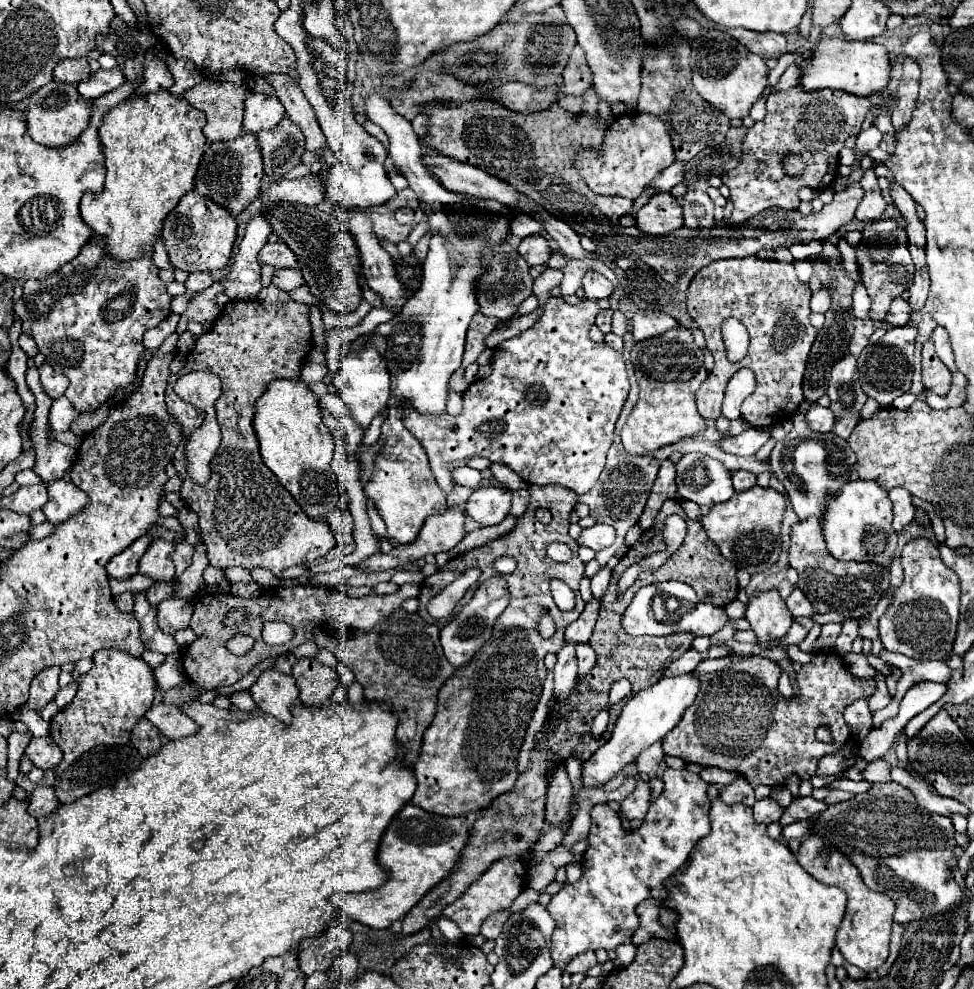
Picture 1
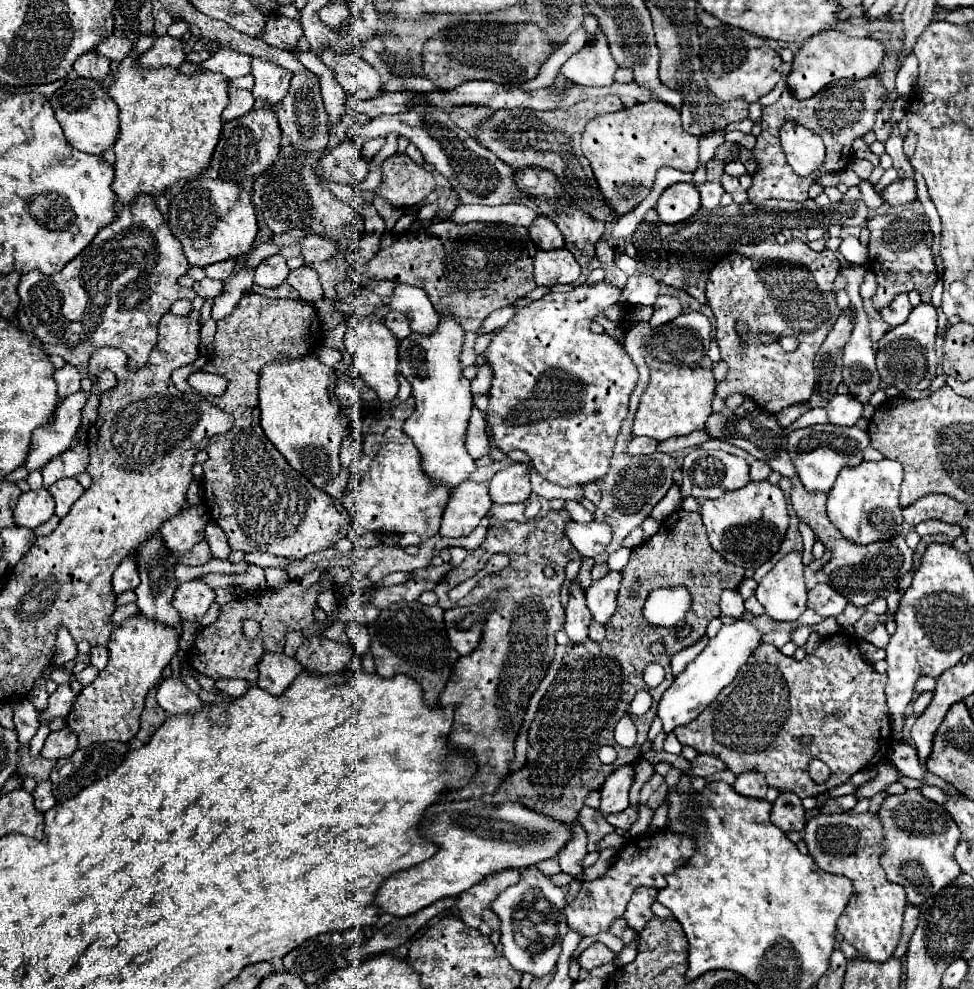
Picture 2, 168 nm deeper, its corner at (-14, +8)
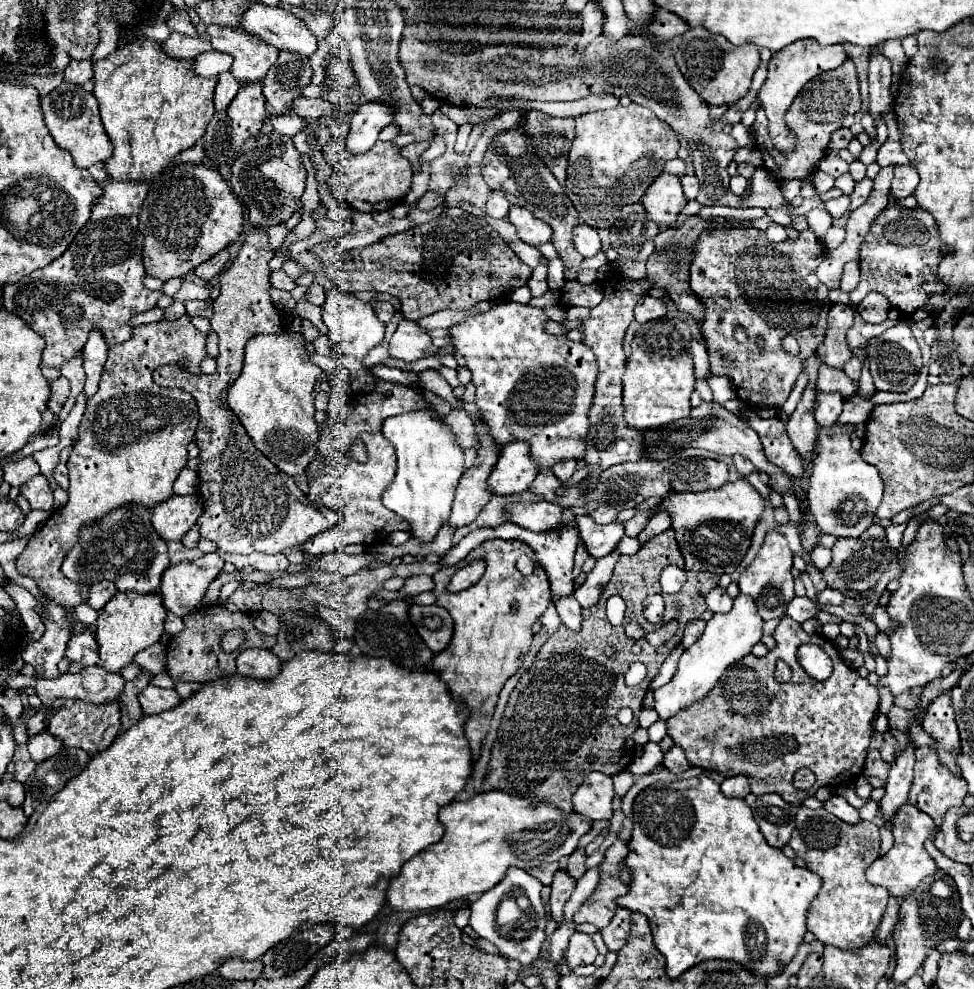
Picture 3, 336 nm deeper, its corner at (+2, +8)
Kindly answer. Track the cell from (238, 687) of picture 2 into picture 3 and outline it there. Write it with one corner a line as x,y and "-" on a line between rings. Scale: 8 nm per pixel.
192,681
192,683
176,683
176,685
174,685
174,691
176,691
182,699
188,699
188,697
194,695
196,691
200,691
202,687
204,687
202,683
194,683
194,681

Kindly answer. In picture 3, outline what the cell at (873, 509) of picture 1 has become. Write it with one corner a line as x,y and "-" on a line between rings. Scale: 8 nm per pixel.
852,425
822,427
814,455
814,467
808,485
808,509
822,533
834,537
860,537
876,523
876,509
882,501
884,481
874,465
866,463
858,451
850,447

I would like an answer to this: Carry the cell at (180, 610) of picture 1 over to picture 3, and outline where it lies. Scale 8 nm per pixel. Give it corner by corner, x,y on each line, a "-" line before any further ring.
218,553
202,555
196,561
182,561
170,565
162,575
160,595
166,611
186,617
198,611
208,585
218,577
224,567
224,559

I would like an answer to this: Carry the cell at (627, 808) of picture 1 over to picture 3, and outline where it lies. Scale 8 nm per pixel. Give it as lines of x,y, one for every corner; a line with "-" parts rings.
504,791
478,793
470,801
452,801
440,809
438,817
444,825
444,837
436,845
406,861
402,871
388,883
386,903
396,911
430,911
450,901
482,895
504,877
508,867
530,869
570,855
578,847
580,837
592,829
592,821
584,821
578,813
564,815
564,811
548,801
528,801
512,797

